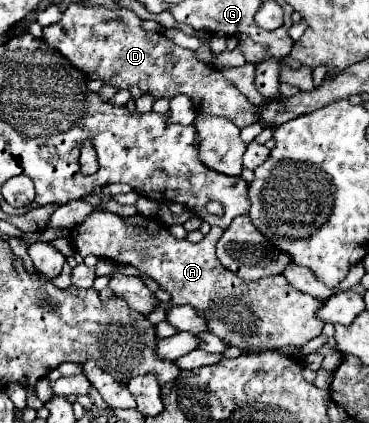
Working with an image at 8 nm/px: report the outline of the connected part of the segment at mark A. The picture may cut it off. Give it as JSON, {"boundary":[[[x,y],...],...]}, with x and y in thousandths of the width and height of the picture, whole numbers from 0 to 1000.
{"boundary":[[[252,501],[192,544],[192,577],[220,605],[257,600],[263,610],[377,634],[388,648],[425,662],[442,686],[463,690],[463,719],[523,723],[561,757],[572,790],[669,837],[767,818],[827,818],[864,794],[881,761],[859,752],[854,738],[875,714],[783,676],[772,652],[675,667],[610,638],[585,605],[585,574],[599,553],[604,544],[577,534],[550,572],[518,577],[512,567],[463,558],[431,515],[398,515],[388,506],[333,515],[301,501]]]}

